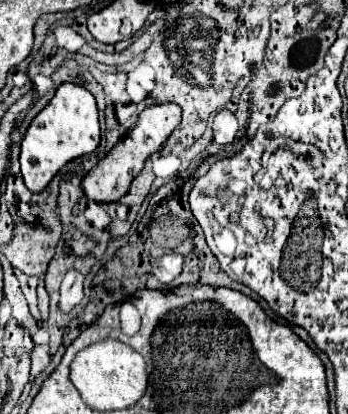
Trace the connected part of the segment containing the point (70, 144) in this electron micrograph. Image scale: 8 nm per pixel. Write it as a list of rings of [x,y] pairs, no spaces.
[[[61,83],[49,101],[49,105],[39,111],[31,121],[23,141],[21,141],[21,175],[31,193],[39,193],[47,187],[53,175],[71,159],[93,153],[99,145],[99,119],[95,97],[81,85]]]

